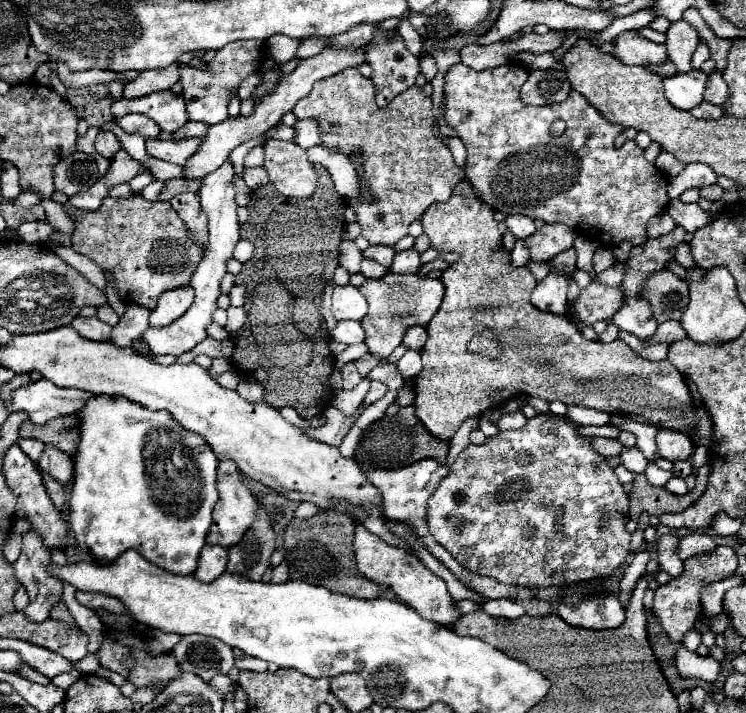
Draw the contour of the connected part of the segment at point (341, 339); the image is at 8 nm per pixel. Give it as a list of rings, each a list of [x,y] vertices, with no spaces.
[[[337,321],[335,327],[331,329],[331,339],[337,343],[353,345],[365,339],[365,331],[359,321]]]

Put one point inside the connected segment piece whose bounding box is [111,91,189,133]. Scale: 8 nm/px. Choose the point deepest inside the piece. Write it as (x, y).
(169, 110)

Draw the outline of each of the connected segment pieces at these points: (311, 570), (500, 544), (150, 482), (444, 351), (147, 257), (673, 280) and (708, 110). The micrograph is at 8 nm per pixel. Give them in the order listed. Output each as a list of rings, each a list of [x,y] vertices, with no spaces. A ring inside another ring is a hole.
[[[325,511],[311,519],[293,519],[285,529],[285,559],[289,563],[289,579],[301,579],[313,585],[323,585],[337,593],[355,595],[361,599],[375,599],[387,587],[377,587],[359,575],[353,557],[353,523],[347,515]]]
[[[539,413],[537,417],[529,419],[525,427],[517,431],[499,431],[495,437],[489,437],[483,445],[469,445],[463,453],[459,453],[457,461],[451,465],[451,473],[439,483],[439,489],[431,495],[429,507],[427,507],[427,525],[429,533],[435,537],[435,541],[445,547],[463,567],[477,575],[491,577],[499,583],[513,583],[529,589],[539,587],[569,587],[581,581],[591,581],[595,577],[609,575],[613,569],[625,563],[629,553],[629,541],[631,533],[625,529],[625,521],[629,519],[629,497],[623,489],[623,485],[617,481],[613,469],[607,465],[605,457],[597,455],[589,443],[587,437],[579,437],[577,429],[565,423],[561,417],[553,413]]]
[[[93,395],[91,399],[87,399],[87,407],[83,407],[83,411],[77,411],[75,415],[79,417],[79,443],[77,443],[77,451],[71,455],[75,479],[73,479],[73,491],[71,491],[71,501],[69,501],[69,505],[71,505],[69,525],[75,535],[77,545],[81,549],[89,551],[101,563],[103,561],[109,563],[111,559],[119,557],[119,553],[123,553],[127,549],[137,549],[145,559],[149,559],[157,567],[163,567],[175,575],[177,573],[191,575],[197,567],[199,551],[205,545],[205,535],[211,525],[211,511],[217,503],[215,471],[217,471],[219,459],[211,451],[211,447],[207,447],[207,443],[203,443],[201,435],[195,435],[193,431],[179,427],[179,423],[175,423],[175,419],[171,419],[171,415],[167,415],[165,411],[149,411],[145,407],[139,407],[139,403],[131,403],[129,399],[111,399],[111,395]]]
[[[469,181],[455,187],[449,201],[433,203],[421,217],[423,229],[431,241],[431,247],[441,253],[459,255],[457,263],[451,263],[441,271],[441,281],[445,285],[445,297],[437,315],[427,325],[427,343],[421,351],[423,371],[415,379],[415,407],[423,425],[439,439],[451,439],[459,425],[471,417],[479,415],[489,407],[497,407],[515,395],[537,395],[545,401],[559,399],[565,405],[593,407],[607,413],[641,413],[653,423],[665,423],[671,429],[685,433],[687,427],[697,425],[697,443],[711,443],[711,419],[709,413],[701,407],[695,411],[691,393],[681,377],[681,373],[667,361],[649,361],[637,355],[623,341],[599,343],[587,339],[571,319],[565,315],[551,315],[539,311],[529,301],[529,283],[537,283],[535,277],[525,267],[513,267],[509,251],[501,245],[501,233],[495,221],[495,209],[483,203]],[[485,327],[495,327],[503,343],[503,355],[499,359],[485,359],[473,353],[467,353],[467,341]]]
[[[133,195],[127,199],[107,197],[97,211],[75,209],[69,203],[63,207],[75,221],[73,249],[91,257],[103,271],[113,271],[123,301],[139,303],[153,311],[163,292],[191,285],[203,249],[183,227],[183,219],[179,219],[169,201],[147,201],[143,195]]]
[[[669,269],[653,271],[641,287],[641,297],[649,301],[657,323],[675,319],[679,321],[689,303],[689,285]]]
[[[699,103],[699,107],[693,107],[691,113],[699,119],[719,119],[723,115],[723,111],[719,107],[715,107],[713,103]]]

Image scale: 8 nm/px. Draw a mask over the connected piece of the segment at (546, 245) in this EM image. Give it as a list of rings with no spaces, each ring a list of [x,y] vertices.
[[[545,223],[531,237],[527,237],[525,243],[529,245],[533,261],[551,261],[557,253],[573,247],[575,237],[575,227],[567,227],[565,223]]]

